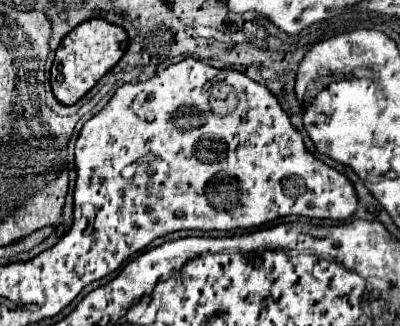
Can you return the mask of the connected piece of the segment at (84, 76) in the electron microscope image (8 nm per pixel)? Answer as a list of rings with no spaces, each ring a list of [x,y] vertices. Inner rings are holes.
[[[89,19],[75,27],[69,35],[63,37],[53,61],[51,87],[55,97],[63,105],[77,103],[109,69],[117,65],[117,61],[127,51],[127,43],[127,31],[123,31],[123,27],[115,23],[107,23],[105,19]]]

